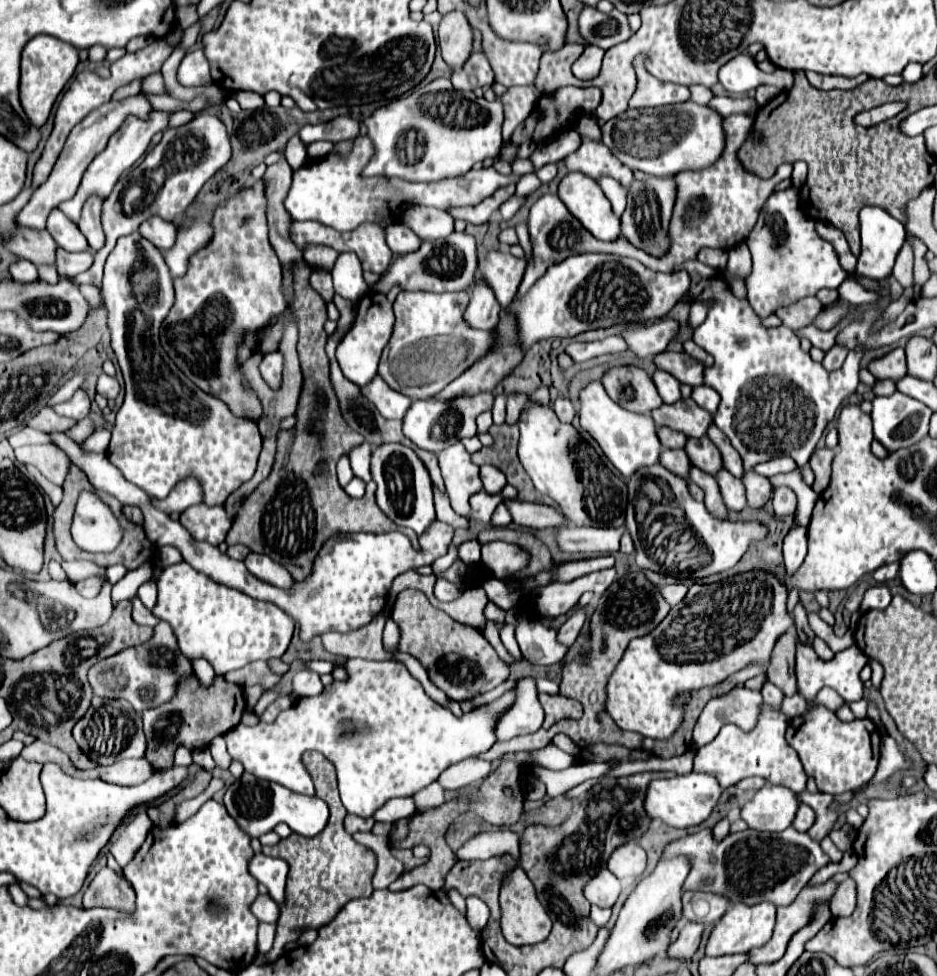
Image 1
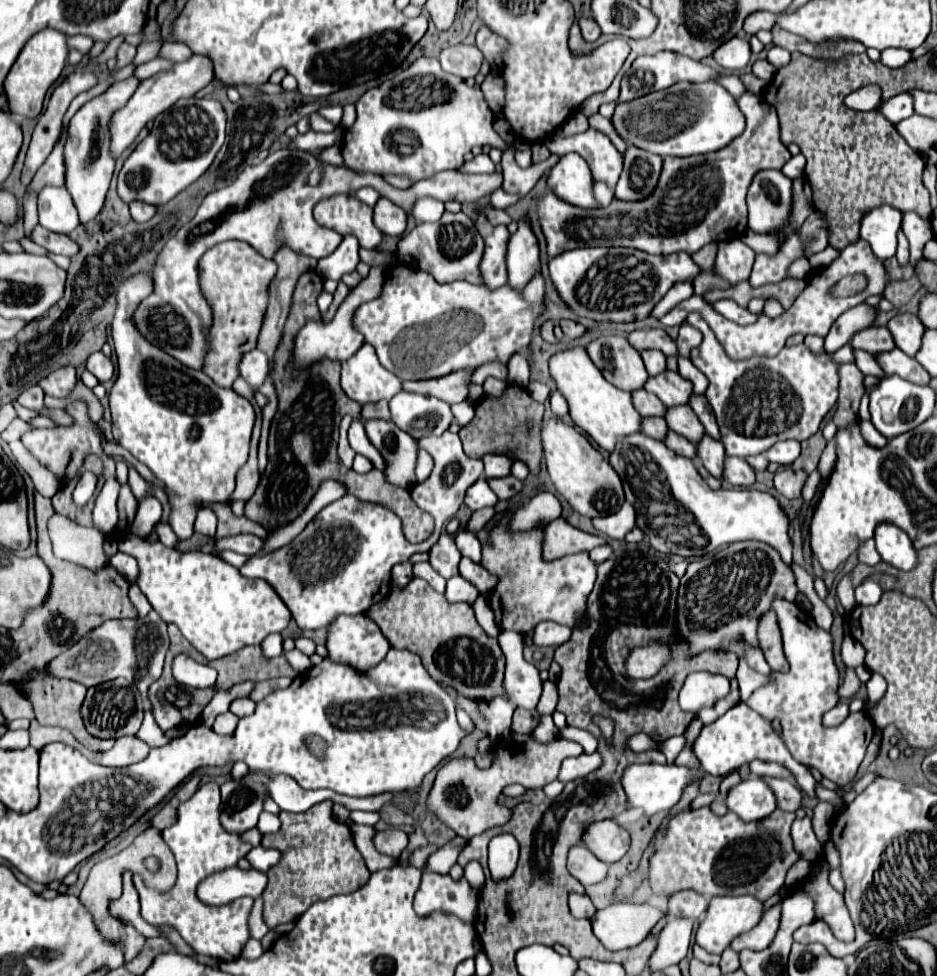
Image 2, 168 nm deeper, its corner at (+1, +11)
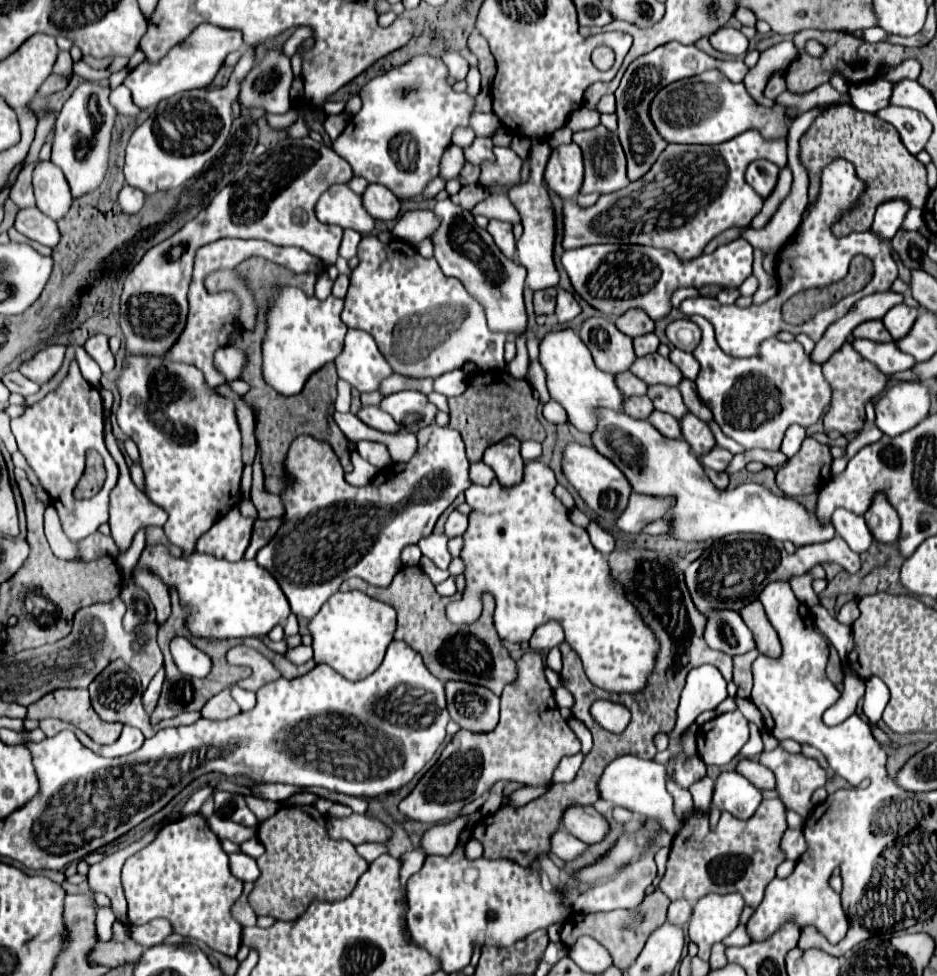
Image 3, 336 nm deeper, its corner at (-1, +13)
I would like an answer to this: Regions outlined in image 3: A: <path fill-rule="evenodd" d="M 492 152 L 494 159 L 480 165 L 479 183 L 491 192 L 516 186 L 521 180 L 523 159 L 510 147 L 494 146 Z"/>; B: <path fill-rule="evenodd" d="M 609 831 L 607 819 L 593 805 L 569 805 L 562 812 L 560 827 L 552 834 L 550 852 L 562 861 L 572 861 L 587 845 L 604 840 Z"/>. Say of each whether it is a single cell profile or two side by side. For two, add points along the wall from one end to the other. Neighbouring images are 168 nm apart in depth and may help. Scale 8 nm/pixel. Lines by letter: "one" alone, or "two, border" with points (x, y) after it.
A: one
B: two, border (560, 827), (563, 827), (588, 844)

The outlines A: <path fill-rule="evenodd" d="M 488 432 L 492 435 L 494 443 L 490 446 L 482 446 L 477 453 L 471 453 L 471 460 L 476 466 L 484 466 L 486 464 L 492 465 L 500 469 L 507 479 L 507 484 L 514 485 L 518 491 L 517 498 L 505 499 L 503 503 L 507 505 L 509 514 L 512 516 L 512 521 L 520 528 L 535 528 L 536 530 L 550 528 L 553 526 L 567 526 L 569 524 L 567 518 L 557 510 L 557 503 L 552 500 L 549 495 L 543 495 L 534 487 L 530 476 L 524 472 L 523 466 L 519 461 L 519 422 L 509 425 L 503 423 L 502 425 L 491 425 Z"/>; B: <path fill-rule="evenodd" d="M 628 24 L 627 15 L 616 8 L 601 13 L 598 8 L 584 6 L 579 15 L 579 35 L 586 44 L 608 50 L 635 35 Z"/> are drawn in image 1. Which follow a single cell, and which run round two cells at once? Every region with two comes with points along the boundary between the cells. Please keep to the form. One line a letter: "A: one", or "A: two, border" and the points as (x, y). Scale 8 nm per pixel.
A: two, border (517, 498), (544, 503), (556, 508)
B: one

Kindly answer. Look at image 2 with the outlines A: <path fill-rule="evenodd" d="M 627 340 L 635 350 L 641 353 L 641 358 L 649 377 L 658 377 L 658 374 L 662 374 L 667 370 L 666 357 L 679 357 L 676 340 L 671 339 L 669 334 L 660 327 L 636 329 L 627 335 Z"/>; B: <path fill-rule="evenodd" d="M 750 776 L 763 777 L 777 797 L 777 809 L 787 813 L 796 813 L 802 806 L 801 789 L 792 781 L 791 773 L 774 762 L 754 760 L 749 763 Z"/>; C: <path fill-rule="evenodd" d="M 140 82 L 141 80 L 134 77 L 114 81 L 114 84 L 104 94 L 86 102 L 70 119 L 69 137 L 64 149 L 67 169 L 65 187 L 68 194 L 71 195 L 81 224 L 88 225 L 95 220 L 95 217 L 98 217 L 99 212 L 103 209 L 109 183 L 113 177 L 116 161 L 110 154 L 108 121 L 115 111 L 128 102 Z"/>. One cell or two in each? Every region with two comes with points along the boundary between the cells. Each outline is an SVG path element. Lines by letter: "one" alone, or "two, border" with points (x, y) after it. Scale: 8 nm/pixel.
A: two, border (641, 353), (645, 349), (657, 349), (665, 357)
B: two, border (763, 777), (771, 776), (791, 779)
C: one

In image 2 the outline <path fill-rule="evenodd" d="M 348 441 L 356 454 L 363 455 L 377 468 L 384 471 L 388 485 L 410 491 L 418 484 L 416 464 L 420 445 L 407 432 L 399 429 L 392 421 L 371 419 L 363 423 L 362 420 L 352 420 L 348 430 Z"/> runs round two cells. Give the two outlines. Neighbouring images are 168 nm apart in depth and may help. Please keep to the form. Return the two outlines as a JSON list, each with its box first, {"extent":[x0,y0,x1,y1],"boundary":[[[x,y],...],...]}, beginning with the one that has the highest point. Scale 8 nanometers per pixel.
[{"extent":[348,420,384,471],"boundary":[[[352,420],[352,424],[350,424],[348,430],[348,441],[356,454],[368,458],[368,461],[370,461],[377,470],[384,471],[383,457],[381,457],[381,453],[375,449],[375,446],[371,445],[369,438],[367,438],[362,420]]]},{"extent":[364,419,420,491],"boundary":[[[371,419],[364,423],[367,438],[381,453],[388,485],[410,491],[418,484],[416,464],[420,445],[392,421]]]}]

